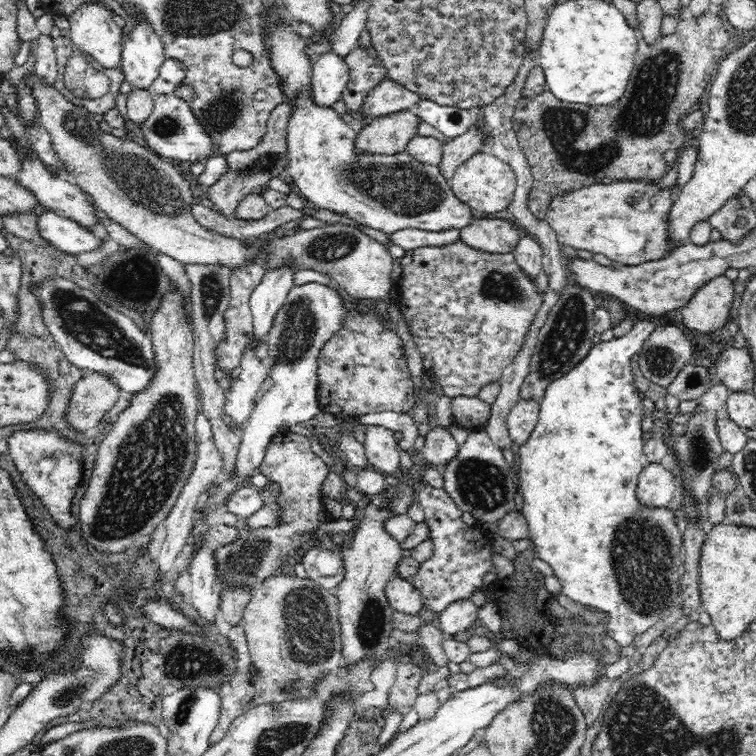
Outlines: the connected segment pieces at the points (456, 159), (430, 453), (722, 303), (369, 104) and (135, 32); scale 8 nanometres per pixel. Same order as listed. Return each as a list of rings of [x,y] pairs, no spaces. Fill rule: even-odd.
[[[472,125],[464,134],[449,139],[443,144],[443,154],[437,167],[443,176],[450,180],[465,160],[484,149],[486,149],[484,133],[476,125]]]
[[[438,426],[430,428],[426,437],[426,443],[422,448],[422,456],[434,466],[440,467],[452,461],[459,452],[459,445],[454,440],[448,428]]]
[[[725,274],[702,285],[681,307],[682,320],[693,332],[710,333],[726,325],[734,302],[734,282]]]
[[[384,78],[368,93],[368,96],[365,96],[359,112],[361,116],[375,119],[394,112],[413,110],[420,99],[421,96],[415,92]]]
[[[147,22],[131,27],[128,23],[126,40],[121,52],[124,78],[140,91],[150,91],[160,66],[167,59],[163,43]]]

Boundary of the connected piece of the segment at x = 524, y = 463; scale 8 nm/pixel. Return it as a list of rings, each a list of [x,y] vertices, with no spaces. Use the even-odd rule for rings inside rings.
[[[650,320],[636,321],[624,336],[620,338],[613,338],[610,341],[602,341],[599,344],[594,344],[590,348],[590,352],[586,354],[586,358],[576,364],[569,374],[566,374],[558,380],[554,380],[548,388],[546,388],[545,395],[540,401],[539,420],[536,427],[533,428],[532,434],[524,444],[518,448],[518,456],[513,463],[513,470],[517,481],[519,483],[520,493],[518,502],[522,507],[522,514],[527,521],[529,529],[529,539],[535,546],[537,557],[541,558],[552,566],[554,576],[562,582],[562,593],[566,594],[568,598],[572,598],[584,606],[588,606],[591,610],[602,610],[606,612],[610,618],[638,618],[638,614],[644,614],[646,618],[642,620],[608,620],[607,632],[619,644],[621,650],[620,656],[628,657],[630,664],[637,664],[642,659],[642,649],[634,647],[632,641],[634,636],[646,632],[649,628],[654,627],[654,624],[664,616],[664,612],[670,606],[678,603],[680,597],[680,588],[682,587],[682,580],[684,571],[683,553],[680,552],[683,548],[683,535],[680,532],[677,524],[677,516],[672,510],[665,509],[651,509],[644,505],[638,497],[638,478],[639,474],[644,470],[648,464],[644,457],[644,440],[642,440],[642,421],[645,418],[643,397],[634,387],[634,376],[632,374],[632,366],[630,365],[630,358],[638,353],[643,347],[644,342],[656,326]]]

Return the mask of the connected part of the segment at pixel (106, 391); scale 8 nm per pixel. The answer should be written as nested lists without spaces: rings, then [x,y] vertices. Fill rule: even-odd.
[[[91,372],[75,385],[67,409],[68,425],[84,432],[100,423],[119,399],[121,389],[106,374]]]

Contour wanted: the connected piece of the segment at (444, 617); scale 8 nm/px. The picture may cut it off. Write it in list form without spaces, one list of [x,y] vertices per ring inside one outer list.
[[[469,598],[456,600],[440,612],[437,626],[444,632],[446,637],[464,632],[477,619],[476,612],[478,612],[478,609],[478,606],[474,605]]]

